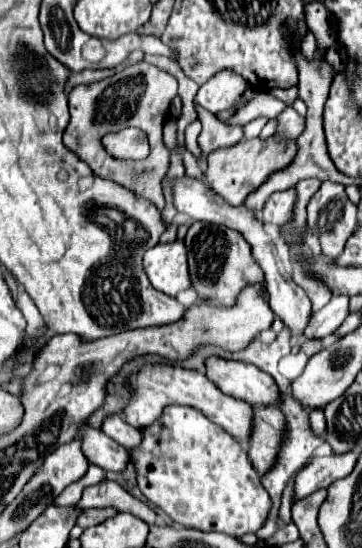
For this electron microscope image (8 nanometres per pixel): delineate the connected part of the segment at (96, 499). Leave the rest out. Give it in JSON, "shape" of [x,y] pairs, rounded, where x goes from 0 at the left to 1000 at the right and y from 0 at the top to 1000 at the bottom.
{"shape":[[[282,876],[276,883],[243,887],[232,894],[221,916],[210,920],[210,927],[221,927],[221,931],[293,927],[293,923],[315,923],[331,934],[359,934],[359,938],[403,949],[409,956],[431,953],[431,938],[403,920],[392,920],[381,909],[354,901],[326,880],[309,880],[309,876]]]}

